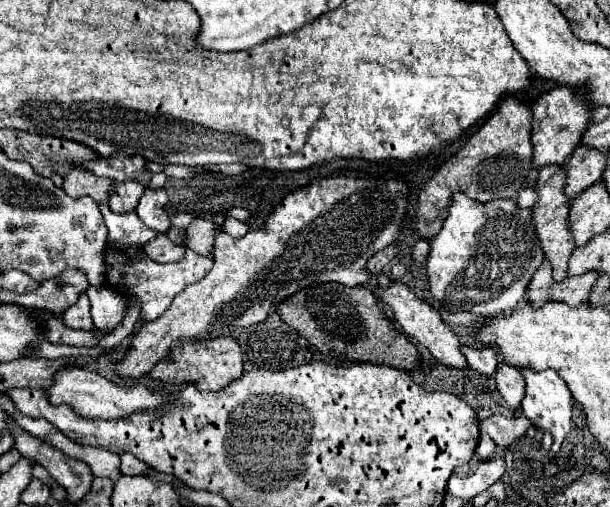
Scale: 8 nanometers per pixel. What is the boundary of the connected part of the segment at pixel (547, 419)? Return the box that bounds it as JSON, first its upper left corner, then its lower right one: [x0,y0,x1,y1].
[522,369,574,477]

